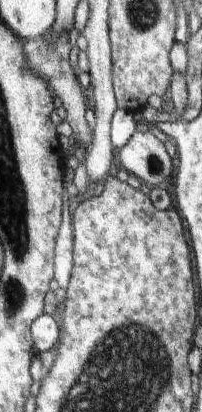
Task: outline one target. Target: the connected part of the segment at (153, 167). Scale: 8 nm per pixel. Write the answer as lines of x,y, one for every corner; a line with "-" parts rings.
136,130
125,146
120,148
120,163
129,174
134,174
141,183
151,188
168,186
172,162
165,144
151,132

